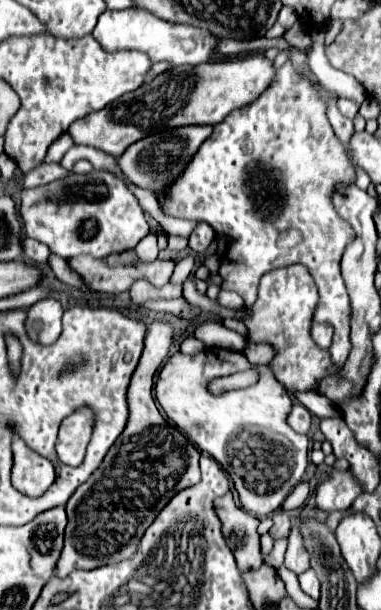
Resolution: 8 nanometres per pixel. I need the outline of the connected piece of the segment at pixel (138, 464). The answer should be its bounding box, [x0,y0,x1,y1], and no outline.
[55,322,199,578]

